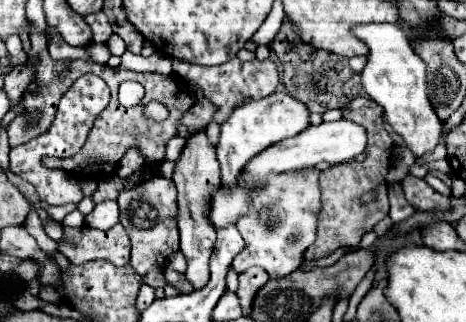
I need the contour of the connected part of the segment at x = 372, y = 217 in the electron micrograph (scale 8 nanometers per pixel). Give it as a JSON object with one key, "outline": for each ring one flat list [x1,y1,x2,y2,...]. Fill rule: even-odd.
{"outline":[[354,98,348,108,342,108,346,120,362,124,368,130,368,158,364,162,338,164,320,174,322,188,322,212,318,218,318,240,306,252,306,258,318,260,330,256,338,248,360,244,362,236,370,232,384,216,388,216,388,196,386,196,386,174,390,170,390,154,392,154,392,138,384,130,382,108,370,98],[376,190,376,200,370,204,360,204,360,196]]}

